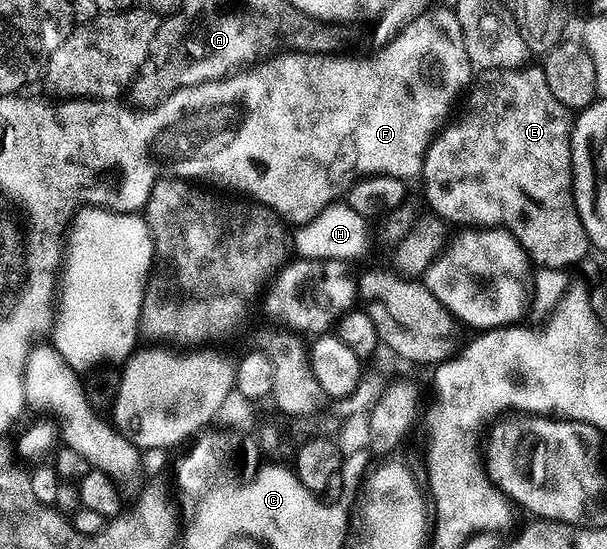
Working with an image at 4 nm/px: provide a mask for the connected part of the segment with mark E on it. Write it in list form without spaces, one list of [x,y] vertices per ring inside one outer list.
[[[543,66],[479,72],[467,88],[463,103],[460,116],[458,111],[447,126],[437,131],[424,154],[422,180],[424,195],[432,206],[431,214],[440,216],[449,225],[464,223],[460,225],[472,229],[506,230],[519,241],[537,268],[572,269],[590,251],[588,234],[578,217],[572,192],[574,115],[554,97],[550,85],[546,85]]]

